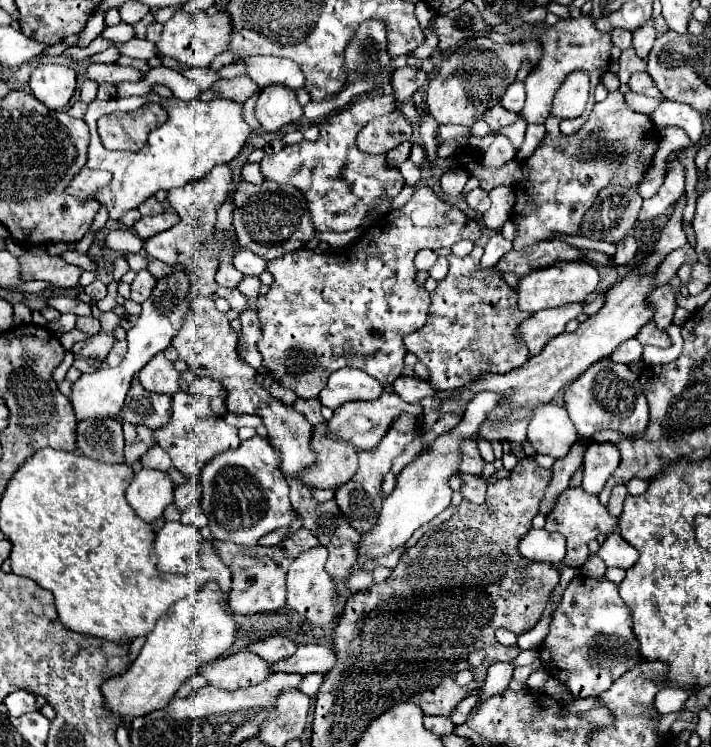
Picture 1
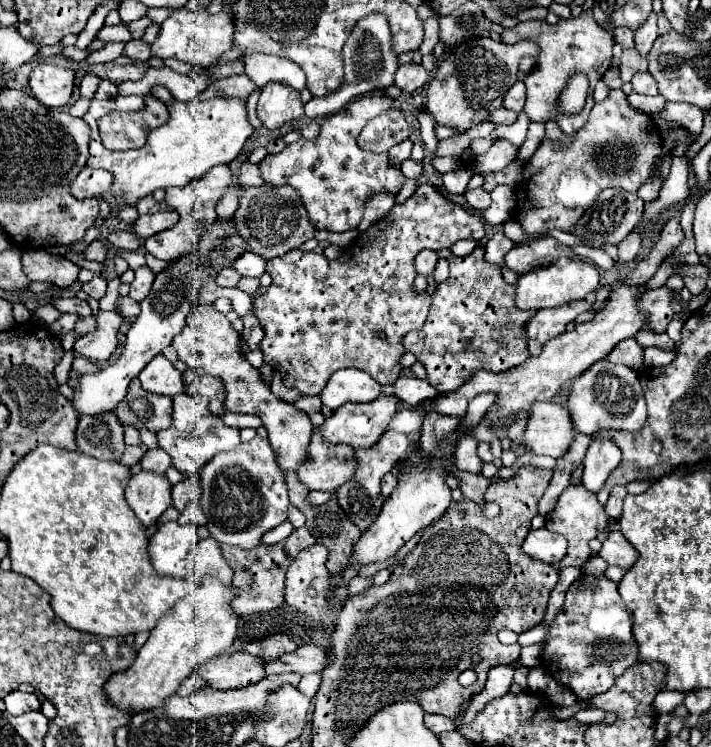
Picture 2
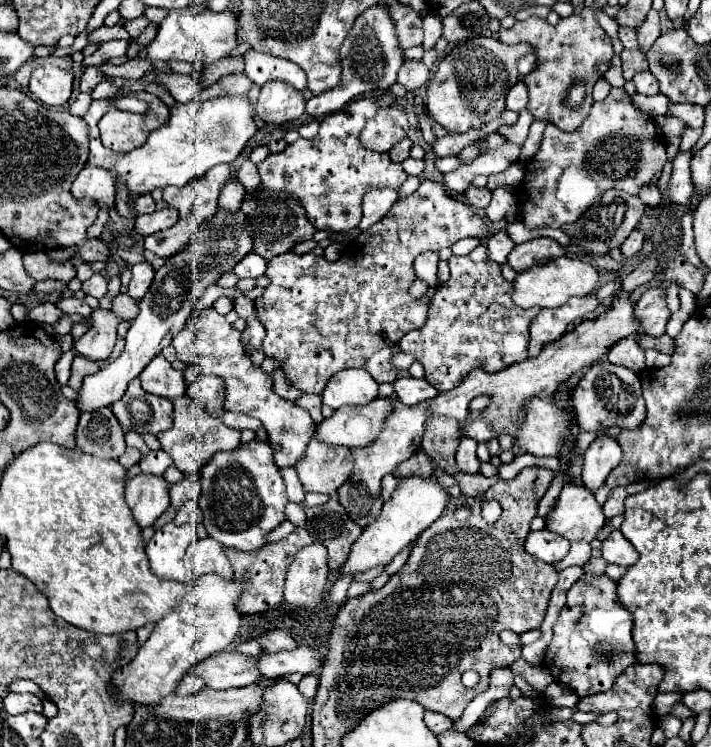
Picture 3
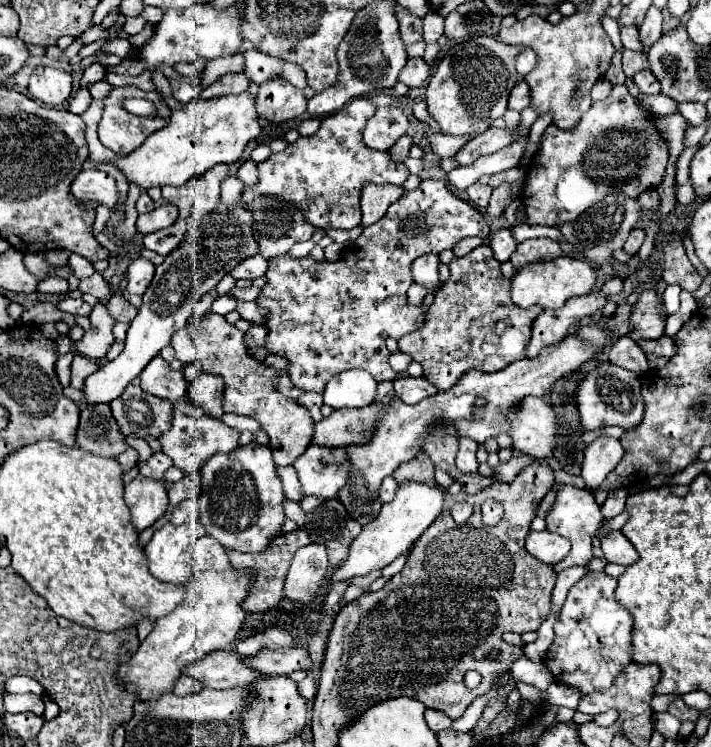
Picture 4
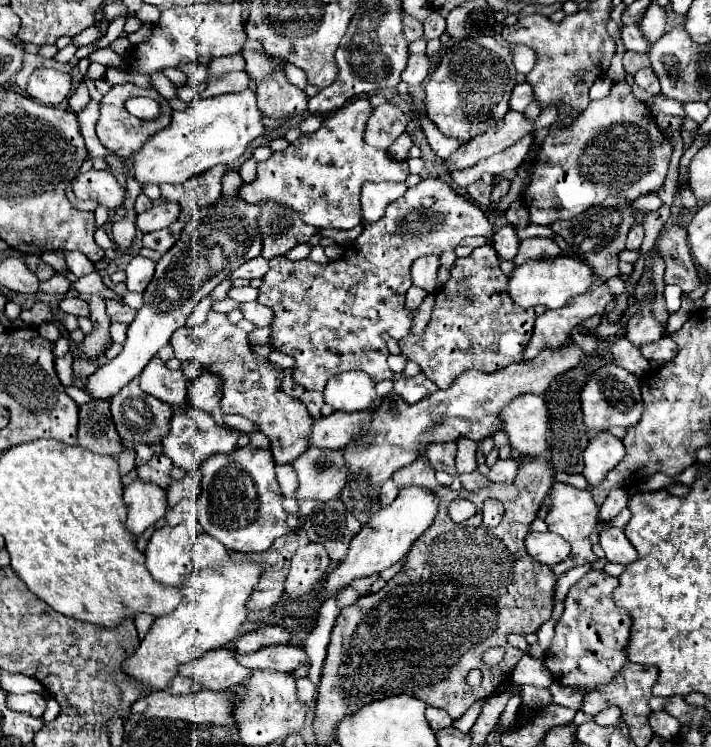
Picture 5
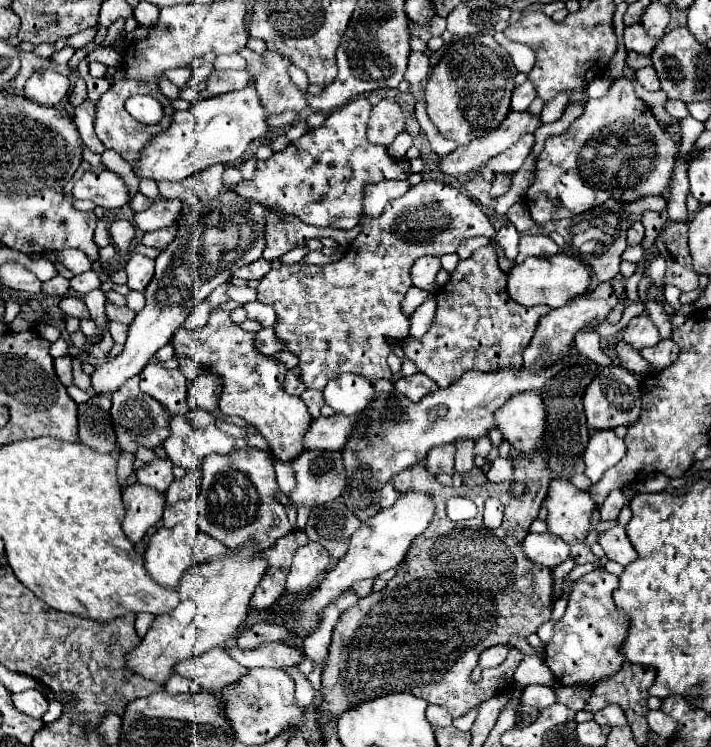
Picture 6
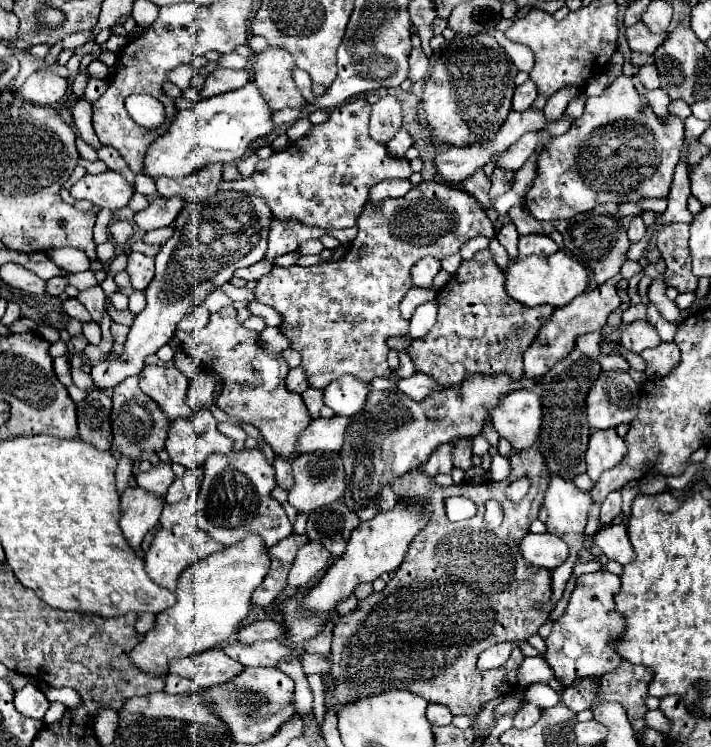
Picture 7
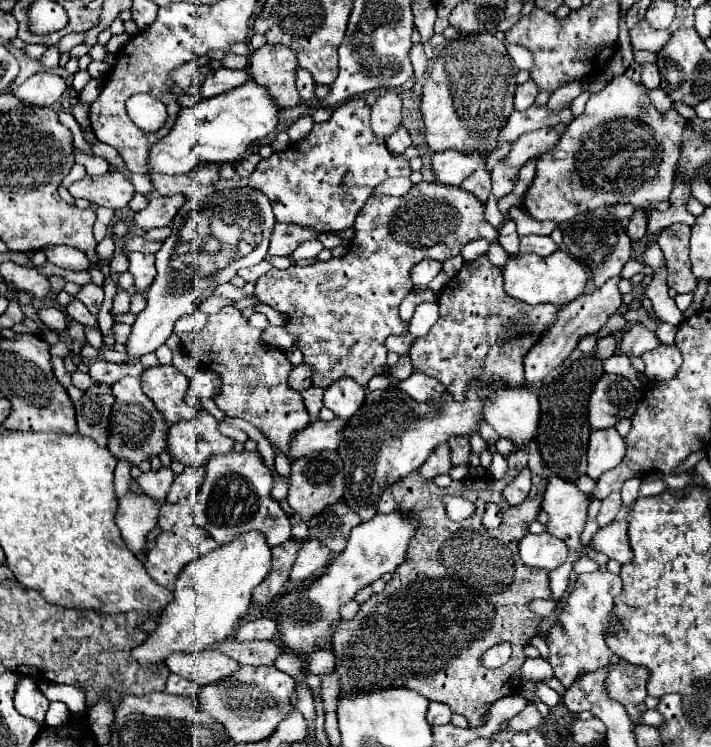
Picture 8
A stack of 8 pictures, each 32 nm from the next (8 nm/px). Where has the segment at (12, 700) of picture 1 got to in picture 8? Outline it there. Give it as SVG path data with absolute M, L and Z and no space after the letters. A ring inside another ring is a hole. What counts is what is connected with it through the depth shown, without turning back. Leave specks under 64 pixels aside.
M22 678L18 688L16 688L16 696L14 696L14 706L16 710L26 716L36 720L42 728L46 728L46 708L48 708L48 698L38 690L36 682L32 678Z

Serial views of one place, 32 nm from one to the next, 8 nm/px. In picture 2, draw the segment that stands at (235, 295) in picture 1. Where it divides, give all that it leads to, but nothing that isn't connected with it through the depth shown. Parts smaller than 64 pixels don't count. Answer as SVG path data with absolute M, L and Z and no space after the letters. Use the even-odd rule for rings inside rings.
M224 288L224 296L230 298L232 310L236 310L240 318L252 312L252 298L248 294L244 294L242 290L238 290L238 288Z

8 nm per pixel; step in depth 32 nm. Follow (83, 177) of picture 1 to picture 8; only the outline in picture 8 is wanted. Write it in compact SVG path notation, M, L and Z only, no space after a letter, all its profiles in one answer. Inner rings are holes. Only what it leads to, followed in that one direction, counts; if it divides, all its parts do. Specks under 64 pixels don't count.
M104 174L100 178L84 178L70 186L70 194L74 198L86 198L98 206L106 206L112 210L124 208L132 196L134 186L120 174Z

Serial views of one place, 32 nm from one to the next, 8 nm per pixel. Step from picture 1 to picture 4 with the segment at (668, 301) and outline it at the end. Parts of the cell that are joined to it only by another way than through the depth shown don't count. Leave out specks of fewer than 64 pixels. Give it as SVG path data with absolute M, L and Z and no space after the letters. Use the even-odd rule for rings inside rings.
M656 290L642 292L640 300L634 304L630 324L632 330L628 332L628 338L632 338L636 344L642 340L658 340L664 334L664 320L660 320Z

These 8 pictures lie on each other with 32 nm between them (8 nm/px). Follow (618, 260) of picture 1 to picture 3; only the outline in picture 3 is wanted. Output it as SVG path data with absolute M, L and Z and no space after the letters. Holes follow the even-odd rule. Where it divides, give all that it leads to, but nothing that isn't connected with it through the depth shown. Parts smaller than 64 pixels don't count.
M632 230L632 234L626 238L626 242L620 246L620 250L626 258L632 258L642 248L642 242L644 242L644 234L640 230Z

